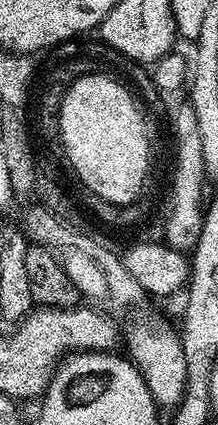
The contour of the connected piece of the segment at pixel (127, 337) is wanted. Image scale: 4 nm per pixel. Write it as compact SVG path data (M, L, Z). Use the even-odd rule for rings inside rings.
M43 208L30 211L22 224L24 234L35 245L46 247L56 257L58 264L62 264L66 276L74 280L78 292L89 303L108 312L132 306L128 310L128 319L122 322L122 338L125 343L128 341L127 357L139 368L140 374L146 380L146 388L150 388L150 396L157 407L179 406L186 388L186 356L177 327L170 326L154 311L147 310L144 306L140 307L146 301L144 289L142 284L138 284L138 280L134 280L134 276L130 276L130 272L126 272L124 259L119 253L115 254L98 239L91 238L90 235L76 229L80 228L63 222Z

